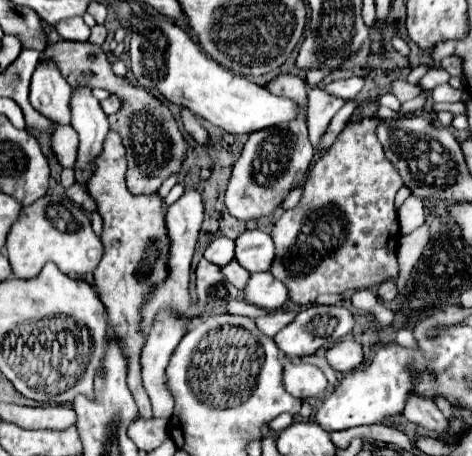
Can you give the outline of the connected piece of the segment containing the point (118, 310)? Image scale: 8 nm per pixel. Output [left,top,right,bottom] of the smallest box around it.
[88,133,168,419]

